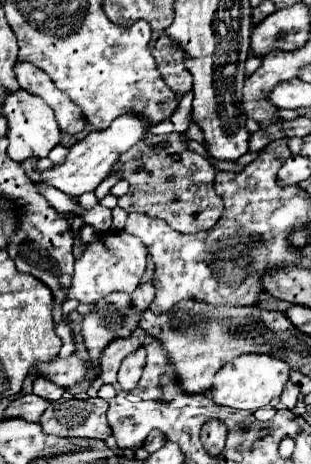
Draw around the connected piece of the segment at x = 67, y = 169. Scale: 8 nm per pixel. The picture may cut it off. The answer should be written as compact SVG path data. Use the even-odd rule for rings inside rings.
M123 115L119 119L113 121L113 125L109 125L103 131L91 131L85 139L77 141L71 149L69 155L65 157L63 163L53 163L47 171L31 173L31 181L35 183L43 183L49 187L55 187L63 193L67 193L69 197L79 197L85 191L95 191L95 187L109 175L113 163L117 161L117 155L125 153L129 147L133 147L133 143L137 143L143 133L147 131L147 123L143 121L143 117L131 117L131 115Z

